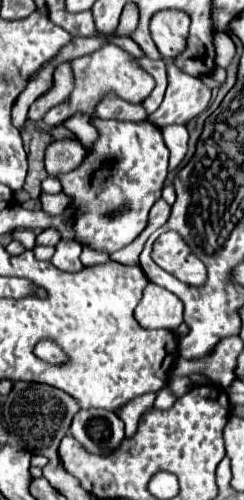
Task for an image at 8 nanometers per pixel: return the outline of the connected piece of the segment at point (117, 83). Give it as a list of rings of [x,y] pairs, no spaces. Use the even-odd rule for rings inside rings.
[[[105,45],[99,51],[73,59],[73,69],[75,69],[75,89],[73,95],[61,105],[55,107],[53,111],[49,111],[49,115],[45,115],[45,123],[59,127],[63,125],[69,117],[73,117],[75,113],[85,113],[85,115],[95,115],[95,109],[99,105],[99,101],[113,93],[129,103],[143,103],[143,99],[147,99],[147,95],[151,93],[155,81],[153,77],[137,63],[137,57],[125,53],[121,47],[117,45]]]

